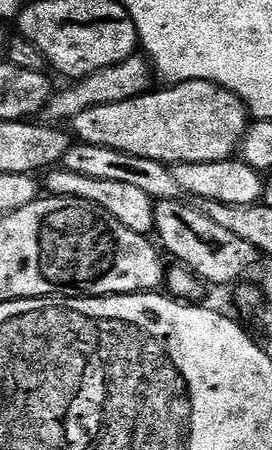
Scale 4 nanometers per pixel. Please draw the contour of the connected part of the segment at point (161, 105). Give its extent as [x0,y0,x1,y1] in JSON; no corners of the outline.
[70,81,250,167]

